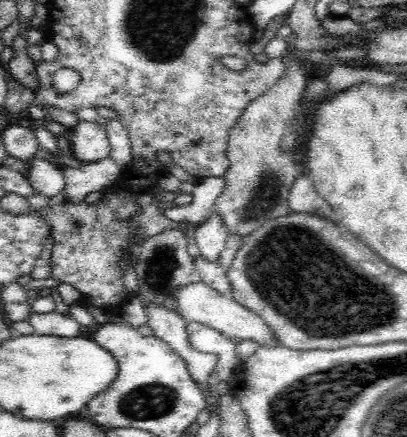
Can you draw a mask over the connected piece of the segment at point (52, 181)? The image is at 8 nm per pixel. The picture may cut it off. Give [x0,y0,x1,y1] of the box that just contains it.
[27,159,65,199]

